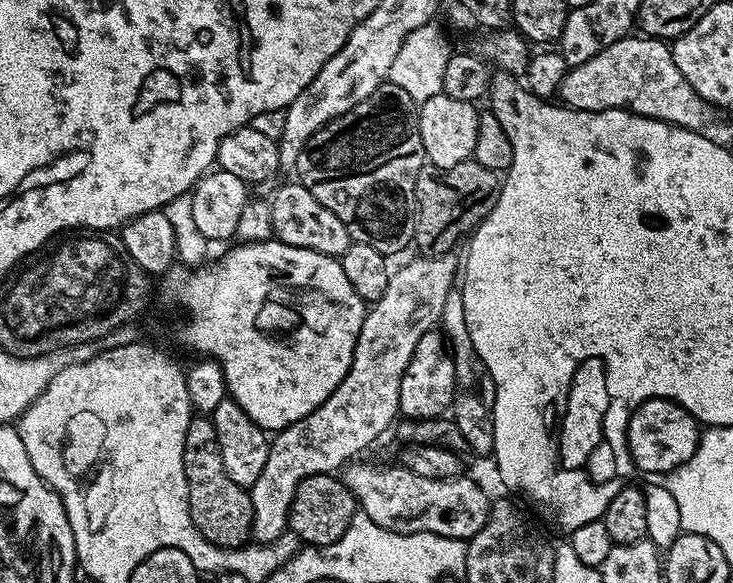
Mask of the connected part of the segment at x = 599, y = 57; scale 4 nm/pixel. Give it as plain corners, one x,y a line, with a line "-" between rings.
629,34
624,39
614,42
614,46
606,46
602,54
594,54
590,62
568,68
562,78
558,91
558,100
563,107
575,108
577,112
601,112
602,110
626,110
646,118
661,120
679,128
689,128
692,132
704,132
711,122
714,109
682,78
682,70
672,57
671,47
665,41
655,38
645,38
640,34

